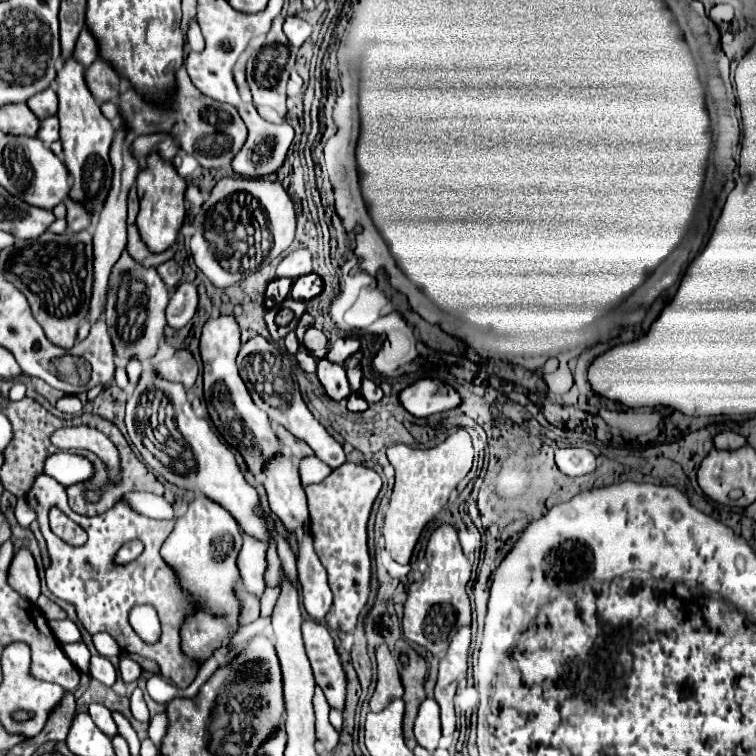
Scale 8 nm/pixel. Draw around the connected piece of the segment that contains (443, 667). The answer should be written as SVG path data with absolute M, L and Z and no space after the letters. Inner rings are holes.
M470 627L460 629L460 633L452 639L446 657L440 661L440 673L436 683L436 701L442 713L442 733L452 735L456 729L454 717L454 695L458 683L466 677L468 671L468 651L470 651Z

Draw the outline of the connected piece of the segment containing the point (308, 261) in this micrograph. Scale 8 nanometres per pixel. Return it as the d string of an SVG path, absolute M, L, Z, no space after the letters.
M296 249L296 251L292 251L276 267L276 275L278 277L298 279L298 277L308 275L308 273L312 273L312 255L310 255L308 249Z

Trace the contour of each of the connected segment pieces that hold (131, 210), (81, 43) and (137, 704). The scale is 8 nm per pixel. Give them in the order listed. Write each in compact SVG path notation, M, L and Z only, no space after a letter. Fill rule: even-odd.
M132 187L128 195L128 223L134 223L136 215L138 215L138 195L136 195L136 187Z
M88 27L82 29L80 37L78 37L78 43L76 43L76 51L74 51L76 59L88 67L90 63L94 63L98 59L98 43L96 43L96 37L90 33Z
M134 689L132 697L130 697L130 709L132 709L132 715L134 715L138 721L150 721L150 712L144 700L142 689Z

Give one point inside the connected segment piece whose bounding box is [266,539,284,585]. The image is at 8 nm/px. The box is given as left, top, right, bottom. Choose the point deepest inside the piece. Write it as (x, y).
(274, 570)

